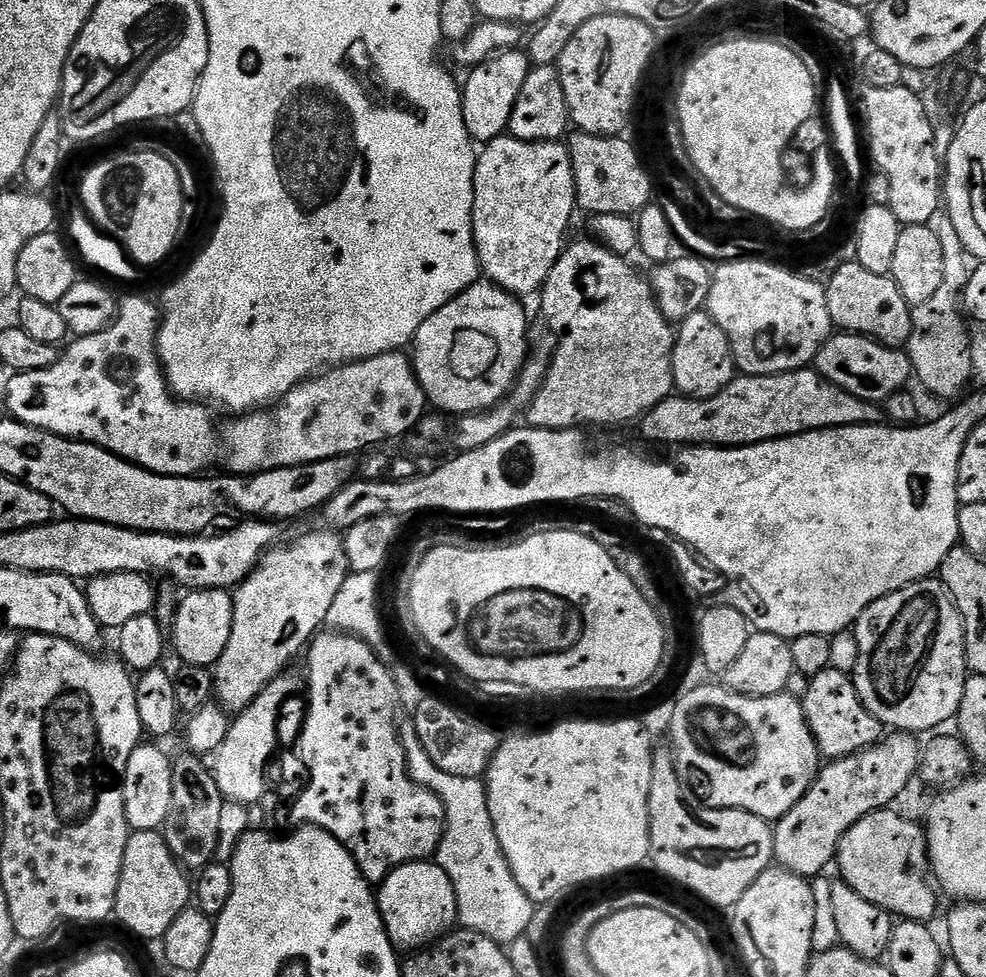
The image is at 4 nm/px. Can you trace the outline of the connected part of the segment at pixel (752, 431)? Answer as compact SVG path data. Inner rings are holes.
M811 367L796 372L783 372L773 376L737 375L717 396L705 400L673 394L654 406L639 421L640 432L648 440L661 440L675 446L719 446L741 448L743 444L761 444L767 440L780 440L784 436L797 436L803 432L816 433L819 428L845 428L851 424L879 424L882 412L873 401L860 400L846 390L830 383L825 376Z

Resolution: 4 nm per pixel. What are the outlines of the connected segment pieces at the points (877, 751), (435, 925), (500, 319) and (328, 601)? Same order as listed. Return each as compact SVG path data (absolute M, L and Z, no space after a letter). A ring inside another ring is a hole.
M896 732L885 735L884 739L873 748L864 748L844 756L841 760L825 763L816 775L815 782L806 790L806 794L780 820L775 821L772 833L772 854L775 863L781 868L805 878L815 878L825 871L827 864L831 865L836 858L836 848L840 839L866 814L876 812L879 808L895 805L895 800L908 788L908 783L917 779L920 770L921 745L916 745L917 737L906 732Z
M427 860L403 864L381 881L376 894L380 916L392 947L400 954L411 954L443 939L458 922L457 896L453 883L439 864Z
M487 278L471 284L442 310L430 314L410 345L410 359L416 370L416 381L422 386L424 399L437 413L453 412L453 417L470 416L495 409L516 387L520 372L530 355L528 348L528 312L521 301Z
M323 531L324 532L308 532L305 536L300 536L297 540L290 541L289 544L281 543L279 546L269 548L268 551L264 553L264 557L262 557L259 564L257 564L256 569L254 569L241 584L236 585L232 598L234 622L230 630L230 642L226 642L226 650L222 650L222 658L218 658L218 662L214 666L214 696L225 712L229 714L239 714L243 712L245 708L250 707L254 702L254 698L258 698L258 694L262 694L265 686L267 686L275 676L281 675L281 673L291 665L288 663L290 663L299 652L301 655L301 653L307 649L313 637L325 627L328 615L330 614L330 606L334 606L334 598L338 598L338 590L342 590L342 586L348 580L350 569L343 539L341 539L335 531Z

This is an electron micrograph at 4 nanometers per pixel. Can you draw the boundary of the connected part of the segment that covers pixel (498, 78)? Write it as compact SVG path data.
M513 50L492 57L467 73L468 81L462 84L462 118L477 145L489 144L494 138L508 132L510 114L514 114L514 102L518 102L518 94L522 94L522 85L529 71L527 51Z

